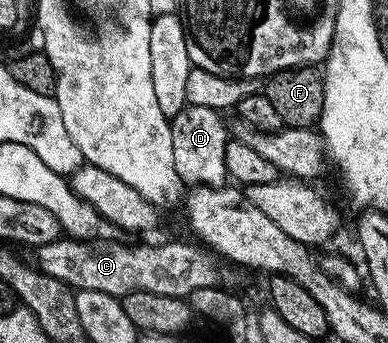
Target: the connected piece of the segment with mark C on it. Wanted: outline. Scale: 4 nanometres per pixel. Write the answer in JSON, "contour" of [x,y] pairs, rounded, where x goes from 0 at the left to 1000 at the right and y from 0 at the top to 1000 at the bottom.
{"contour":[[[149,697],[93,717],[90,770],[121,802],[196,848],[265,848],[317,869],[338,848],[399,848],[399,860],[487,869],[523,837],[559,831],[559,773],[505,711],[436,703],[428,714],[320,714],[320,700]]]}

